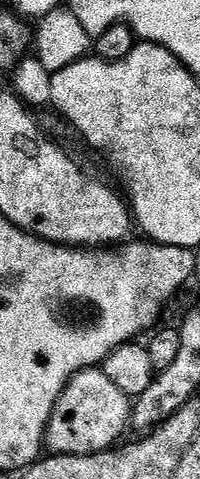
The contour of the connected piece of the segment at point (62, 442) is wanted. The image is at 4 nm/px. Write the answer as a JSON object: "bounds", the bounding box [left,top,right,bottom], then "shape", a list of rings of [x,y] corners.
{"bounds":[45,368,133,457],"shape":[[[102,368],[80,369],[68,381],[47,425],[45,449],[48,454],[64,457],[84,457],[86,453],[102,453],[131,425],[133,401]]]}

